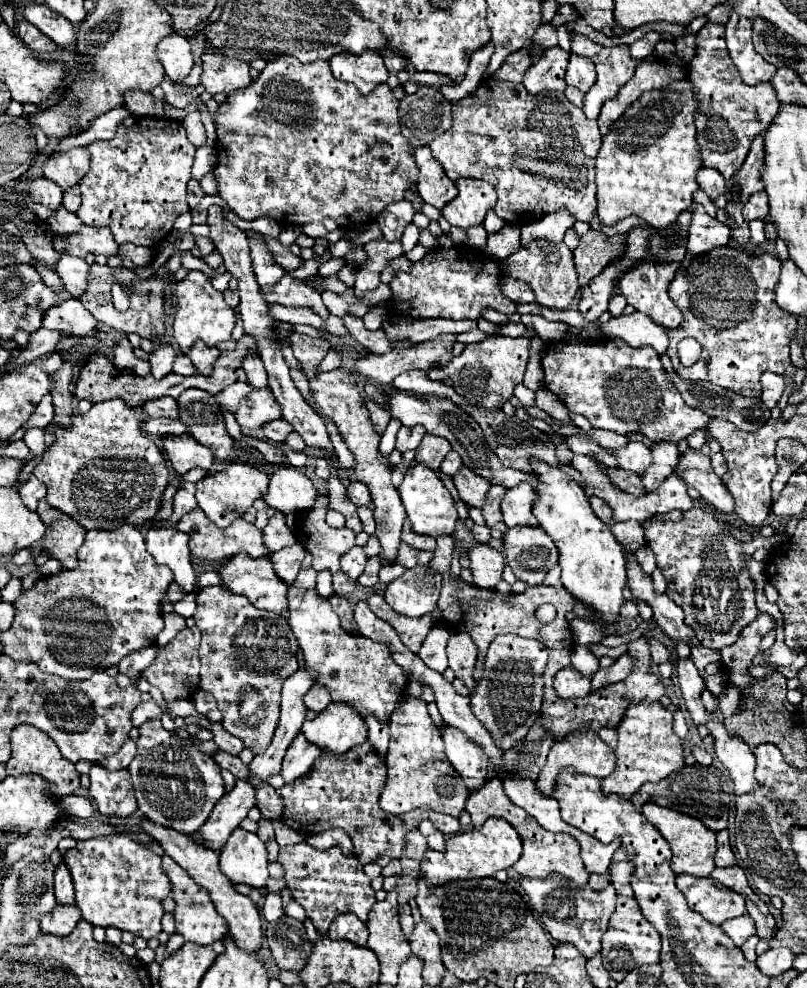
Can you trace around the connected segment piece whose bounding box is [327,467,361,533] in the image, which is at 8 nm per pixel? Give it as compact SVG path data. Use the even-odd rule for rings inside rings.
M331 467L331 477L329 477L327 485L329 485L329 507L345 515L345 519L347 519L345 525L351 531L361 533L361 521L357 519L357 509L345 495L345 485L337 477L337 467Z

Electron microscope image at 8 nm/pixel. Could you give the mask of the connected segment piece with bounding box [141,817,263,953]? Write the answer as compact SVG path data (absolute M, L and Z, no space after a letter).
M147 817L141 821L141 827L143 827L143 831L145 831L147 835L151 835L151 837L163 847L163 851L165 851L177 865L181 865L181 867L189 873L189 877L191 877L197 885L201 885L203 889L209 891L211 901L213 901L217 913L223 915L225 921L229 923L229 935L233 937L235 945L237 945L239 949L247 951L247 953L259 951L259 949L263 947L263 931L261 931L259 911L257 911L255 903L253 903L249 897L239 895L239 893L233 889L231 881L225 879L225 875L219 871L219 855L217 855L215 851L209 851L209 849L197 845L197 843L191 839L191 835L177 833L177 831L173 831L173 829L169 829L169 827L159 827L159 825L155 825L153 821L149 821Z

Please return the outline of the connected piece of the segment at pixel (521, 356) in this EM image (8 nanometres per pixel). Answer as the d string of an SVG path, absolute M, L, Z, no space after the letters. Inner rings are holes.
M527 325L527 333L517 339L489 335L481 343L467 345L459 357L453 357L449 361L449 367L443 367L441 371L429 371L427 375L437 381L451 379L453 389L459 395L465 395L469 399L469 403L473 403L481 409L487 409L487 411L497 411L497 409L501 409L501 405L505 401L509 401L513 397L513 387L517 383L521 383L521 379L523 379L525 365L529 361L529 343L531 343L533 335L537 335L533 325Z

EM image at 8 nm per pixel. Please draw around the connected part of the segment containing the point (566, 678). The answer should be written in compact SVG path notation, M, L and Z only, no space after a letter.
M565 667L555 675L555 691L563 699L585 697L589 695L589 689L591 689L591 677L581 675L573 667Z

